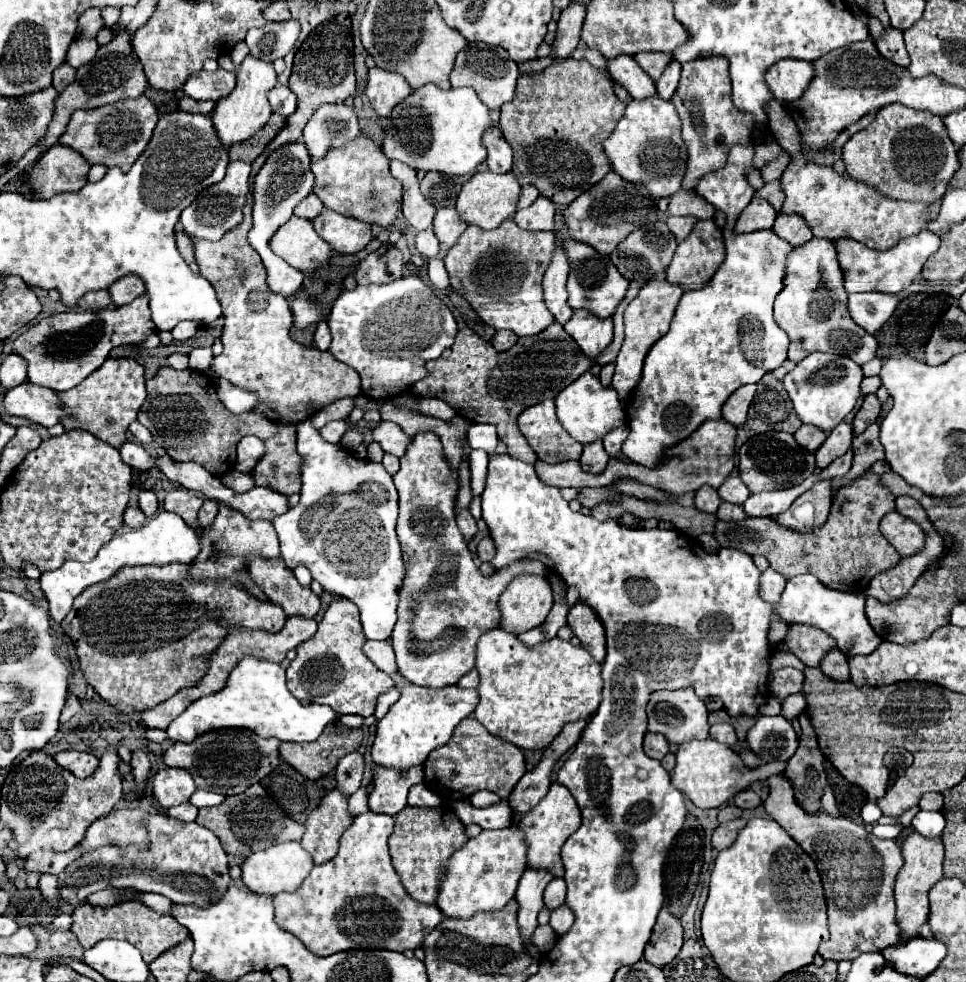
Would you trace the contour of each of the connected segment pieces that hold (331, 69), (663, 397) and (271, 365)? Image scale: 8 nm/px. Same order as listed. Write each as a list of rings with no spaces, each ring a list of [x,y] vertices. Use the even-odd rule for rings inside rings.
[[[339,13],[333,19],[321,23],[311,31],[311,35],[301,43],[301,47],[295,53],[295,63],[293,63],[293,73],[289,79],[289,89],[297,95],[299,105],[297,111],[287,119],[287,125],[279,135],[267,145],[263,155],[253,161],[253,173],[251,173],[251,183],[255,177],[255,171],[259,171],[263,159],[267,159],[267,151],[291,143],[295,139],[301,139],[301,131],[307,125],[309,117],[315,113],[315,109],[323,103],[341,103],[347,97],[355,93],[355,71],[353,71],[353,37],[351,37],[351,19],[347,13]]]
[[[755,141],[749,145],[733,145],[727,165],[723,169],[703,175],[695,187],[695,193],[701,195],[707,203],[727,215],[727,225],[723,237],[727,247],[727,257],[719,265],[713,279],[695,291],[685,291],[671,321],[671,329],[663,335],[647,353],[643,365],[643,377],[633,391],[631,401],[627,401],[627,419],[629,419],[629,437],[622,445],[622,452],[633,462],[655,467],[661,459],[665,447],[683,441],[691,435],[703,421],[719,419],[721,407],[727,397],[745,383],[757,383],[767,371],[777,369],[787,359],[789,337],[777,327],[773,319],[773,299],[783,287],[783,267],[785,255],[791,251],[791,245],[777,237],[773,231],[753,231],[753,233],[735,233],[733,225],[753,199],[755,189],[747,181],[747,173],[753,169]]]
[[[251,199],[243,209],[243,221],[239,227],[227,231],[219,241],[197,241],[195,243],[195,259],[199,265],[199,273],[213,285],[217,291],[217,299],[223,307],[223,353],[217,355],[211,363],[211,371],[215,379],[227,379],[239,387],[253,389],[259,393],[259,405],[255,411],[271,419],[273,423],[299,423],[303,419],[313,417],[321,407],[341,399],[355,397],[361,393],[361,379],[355,369],[337,361],[329,351],[319,351],[311,347],[303,347],[289,337],[289,329],[293,325],[293,315],[289,301],[281,295],[275,295],[267,289],[265,283],[265,267],[257,255],[257,251],[247,243],[247,231],[251,229]]]

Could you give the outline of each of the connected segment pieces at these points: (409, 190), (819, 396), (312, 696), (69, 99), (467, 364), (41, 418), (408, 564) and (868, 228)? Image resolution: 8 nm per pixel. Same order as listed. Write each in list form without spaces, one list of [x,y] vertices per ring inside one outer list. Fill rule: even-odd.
[[[391,161],[391,175],[403,183],[403,217],[417,231],[429,229],[433,225],[435,207],[425,201],[419,191],[417,171],[401,161]]]
[[[811,353],[803,361],[799,361],[793,371],[785,375],[783,387],[789,393],[789,399],[793,401],[797,417],[803,423],[815,425],[829,433],[855,407],[861,395],[861,379],[863,371],[851,359],[833,353]]]
[[[347,599],[333,601],[319,623],[317,635],[297,647],[297,657],[287,669],[287,687],[291,695],[299,701],[329,705],[337,715],[373,715],[377,697],[383,695],[383,691],[389,691],[393,681],[363,655],[363,643],[365,635],[357,607]]]
[[[121,31],[117,37],[113,37],[111,43],[99,47],[95,59],[85,63],[83,67],[79,67],[75,81],[71,85],[67,85],[63,93],[57,95],[57,99],[55,99],[55,113],[53,113],[53,119],[51,119],[51,123],[47,127],[47,133],[35,145],[41,147],[41,151],[47,151],[51,145],[55,145],[57,139],[61,137],[61,133],[65,131],[71,115],[77,109],[93,109],[93,107],[99,107],[99,105],[115,103],[119,99],[139,97],[147,89],[147,85],[149,83],[145,79],[143,67],[141,67],[137,55],[133,53],[131,37],[125,31]]]
[[[555,321],[545,331],[537,333],[533,337],[521,337],[511,349],[507,349],[507,351],[495,351],[491,347],[491,343],[483,341],[477,333],[473,333],[469,327],[465,327],[465,329],[461,329],[457,333],[455,343],[447,351],[443,351],[441,357],[437,357],[435,361],[429,361],[425,365],[427,367],[427,377],[423,377],[421,381],[417,381],[411,387],[411,393],[417,395],[417,397],[437,397],[437,399],[441,399],[449,407],[457,409],[459,415],[465,417],[471,423],[475,423],[475,421],[479,421],[479,423],[493,423],[497,427],[499,437],[507,443],[507,453],[509,455],[513,455],[515,459],[527,461],[527,463],[535,463],[537,461],[535,451],[529,447],[529,443],[525,441],[525,437],[517,429],[517,421],[515,421],[517,415],[525,407],[531,407],[533,403],[541,403],[545,399],[553,399],[559,389],[563,389],[569,383],[573,383],[589,367],[593,367],[593,365],[607,365],[607,363],[615,361],[615,355],[619,353],[621,343],[623,343],[623,327],[615,327],[615,339],[613,339],[613,343],[605,349],[605,353],[597,361],[593,361],[593,359],[587,359],[583,355],[583,351],[571,339],[571,335],[563,329],[563,325]]]
[[[21,383],[13,387],[3,397],[3,407],[9,415],[29,419],[41,427],[51,429],[65,415],[57,393],[33,383]]]
[[[427,431],[413,437],[393,481],[399,491],[397,537],[405,563],[397,607],[399,619],[391,635],[397,667],[415,685],[435,689],[455,685],[463,673],[475,667],[477,635],[499,625],[497,599],[509,581],[517,575],[545,575],[547,569],[539,561],[523,559],[493,573],[493,577],[479,573],[455,523],[457,475],[445,461],[437,433]]]
[[[771,101],[767,105],[769,129],[773,131],[777,143],[785,149],[793,159],[781,177],[781,189],[785,193],[783,213],[801,215],[811,227],[815,237],[823,239],[839,239],[849,237],[859,243],[865,243],[869,249],[887,251],[895,247],[901,239],[917,235],[927,229],[927,211],[929,205],[921,201],[897,201],[879,193],[879,189],[869,187],[863,181],[855,181],[851,177],[839,175],[833,167],[817,165],[807,161],[801,155],[800,133],[795,121],[787,115],[779,101]]]

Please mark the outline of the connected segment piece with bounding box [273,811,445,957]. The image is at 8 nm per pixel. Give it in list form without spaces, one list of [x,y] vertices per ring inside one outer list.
[[[367,811],[351,823],[351,827],[341,837],[341,847],[337,855],[323,863],[315,865],[303,885],[295,893],[279,893],[273,897],[275,907],[275,923],[293,933],[301,943],[317,957],[327,957],[339,951],[349,949],[389,949],[389,951],[407,951],[421,947],[423,939],[433,931],[435,925],[439,925],[445,915],[441,909],[431,903],[419,903],[415,901],[405,887],[399,881],[397,871],[391,865],[387,839],[393,831],[393,817],[391,815],[379,815],[373,811]]]

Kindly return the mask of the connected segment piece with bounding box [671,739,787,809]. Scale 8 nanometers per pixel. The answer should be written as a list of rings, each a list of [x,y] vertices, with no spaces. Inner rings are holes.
[[[693,739],[693,741],[679,745],[677,765],[671,773],[671,785],[675,789],[679,789],[683,795],[687,795],[695,807],[711,809],[711,807],[725,805],[735,793],[747,789],[755,781],[785,773],[785,767],[787,767],[785,761],[773,761],[773,763],[765,763],[757,769],[747,769],[743,765],[741,757],[735,751],[731,751],[727,745],[723,745],[715,739],[703,739],[703,741]]]

